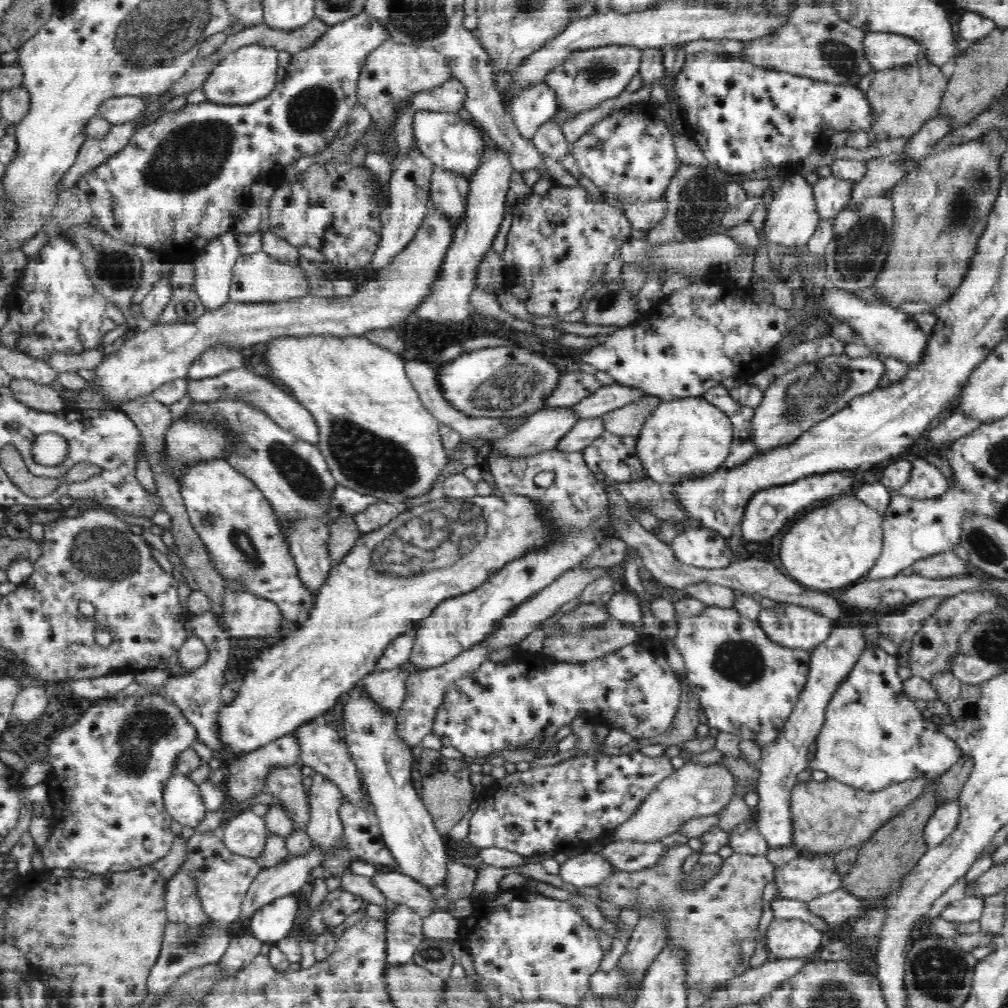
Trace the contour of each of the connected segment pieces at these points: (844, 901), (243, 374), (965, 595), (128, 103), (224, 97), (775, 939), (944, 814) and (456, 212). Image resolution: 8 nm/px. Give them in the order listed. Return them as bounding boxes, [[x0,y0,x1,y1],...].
[[806,888,868,925],[187,364,317,444],[908,590,1000,682],[100,96,147,124],[203,44,279,107],[766,919,822,960],[924,797,962,848],[430,168,469,227]]

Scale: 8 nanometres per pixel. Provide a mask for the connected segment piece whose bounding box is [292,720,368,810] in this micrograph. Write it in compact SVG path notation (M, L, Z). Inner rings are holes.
M314 720L304 723L303 726L295 728L292 732L294 736L299 737L299 744L302 745L301 758L303 766L310 766L318 774L324 775L326 779L332 780L334 785L342 791L342 796L346 797L348 802L358 804L363 809L362 798L368 796L366 790L362 790L361 778L357 770L356 763L351 759L352 755L348 751L348 745L338 735L334 726L320 725Z

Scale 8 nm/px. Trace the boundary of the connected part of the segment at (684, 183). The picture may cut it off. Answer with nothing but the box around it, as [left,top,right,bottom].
[642,162,729,246]

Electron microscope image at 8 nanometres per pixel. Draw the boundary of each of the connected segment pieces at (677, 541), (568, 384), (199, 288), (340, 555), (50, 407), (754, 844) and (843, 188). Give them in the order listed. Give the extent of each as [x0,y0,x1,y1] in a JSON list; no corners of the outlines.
[[669,528,732,568],[538,372,602,409],[193,232,240,311],[328,515,360,566],[9,379,66,412],[727,820,769,856],[812,174,857,220]]

